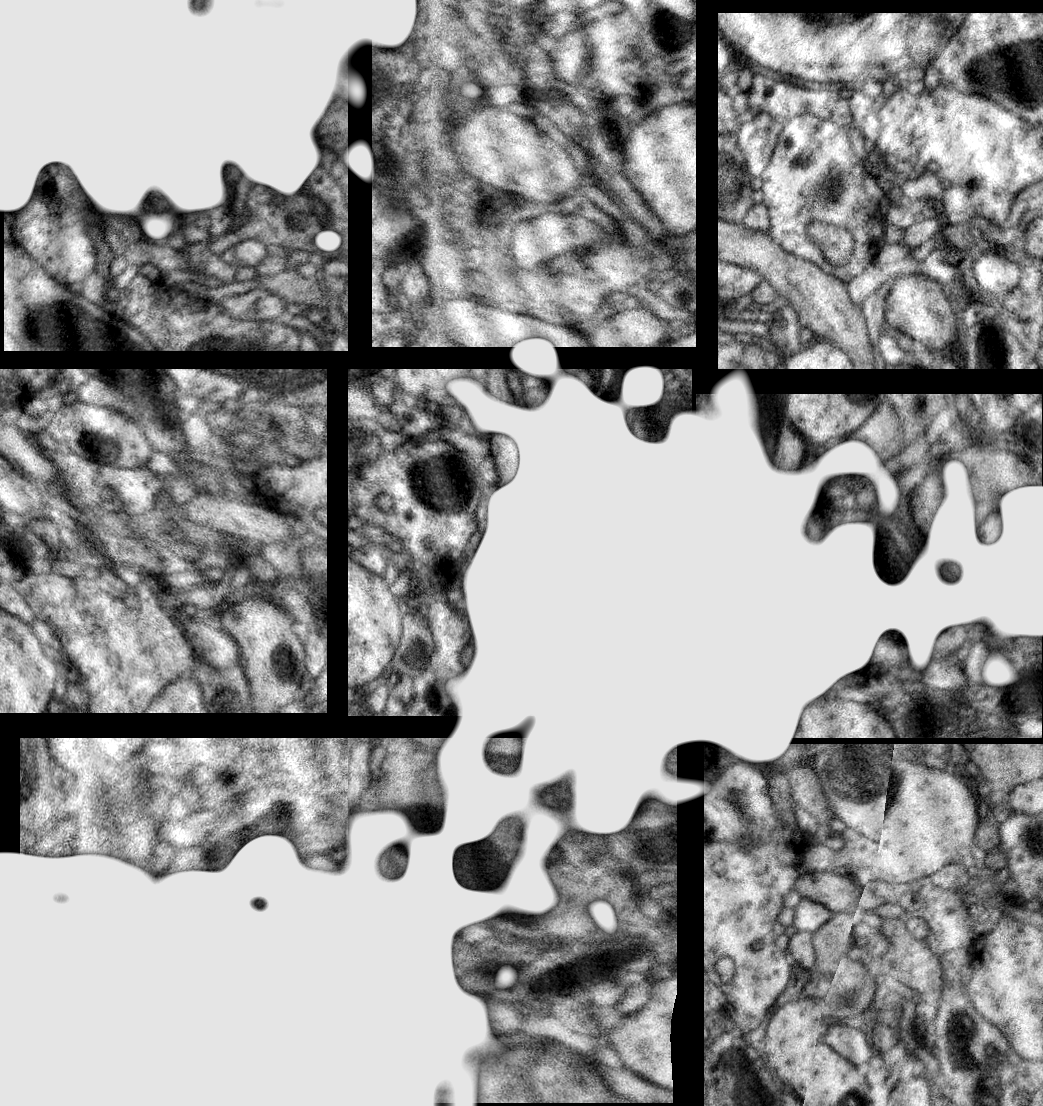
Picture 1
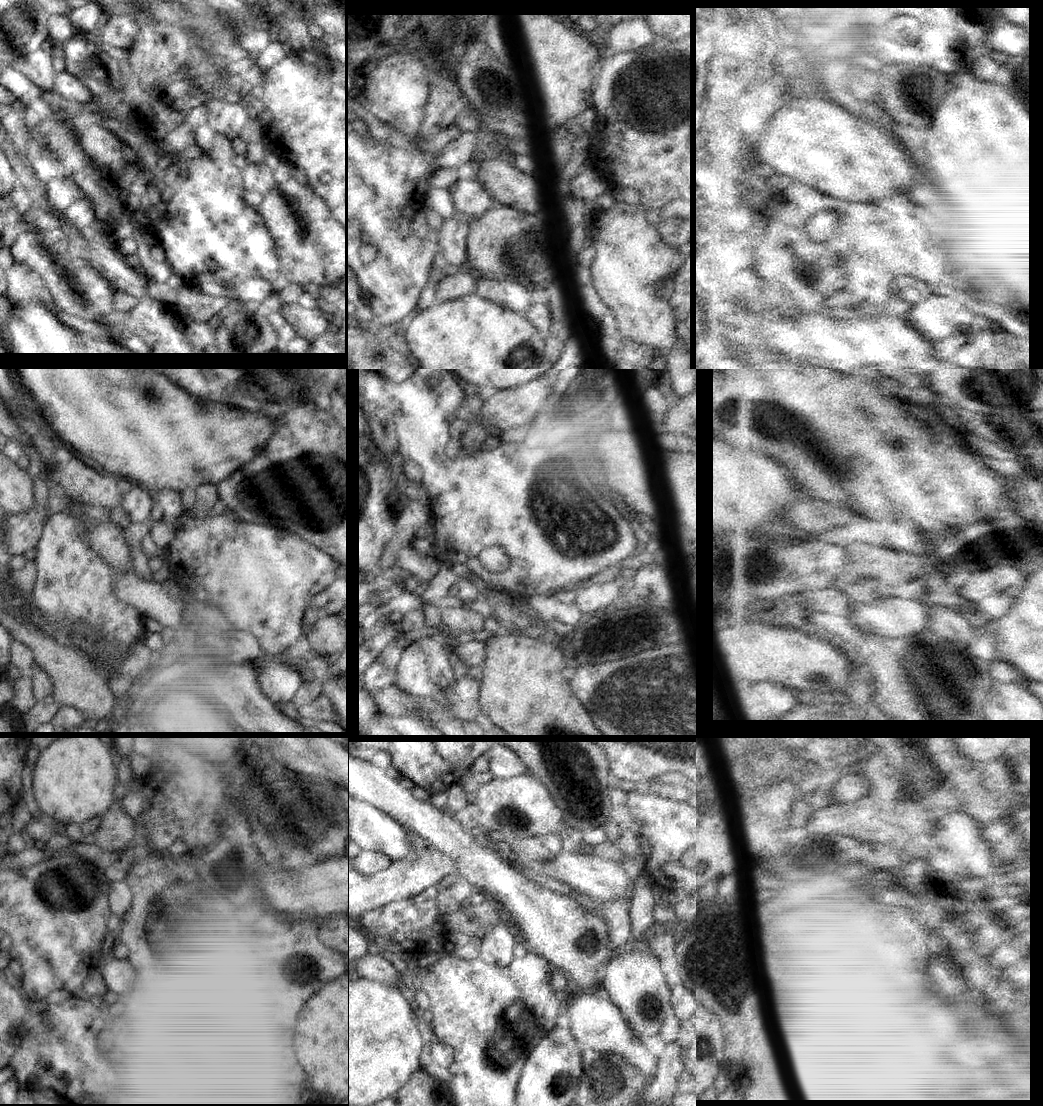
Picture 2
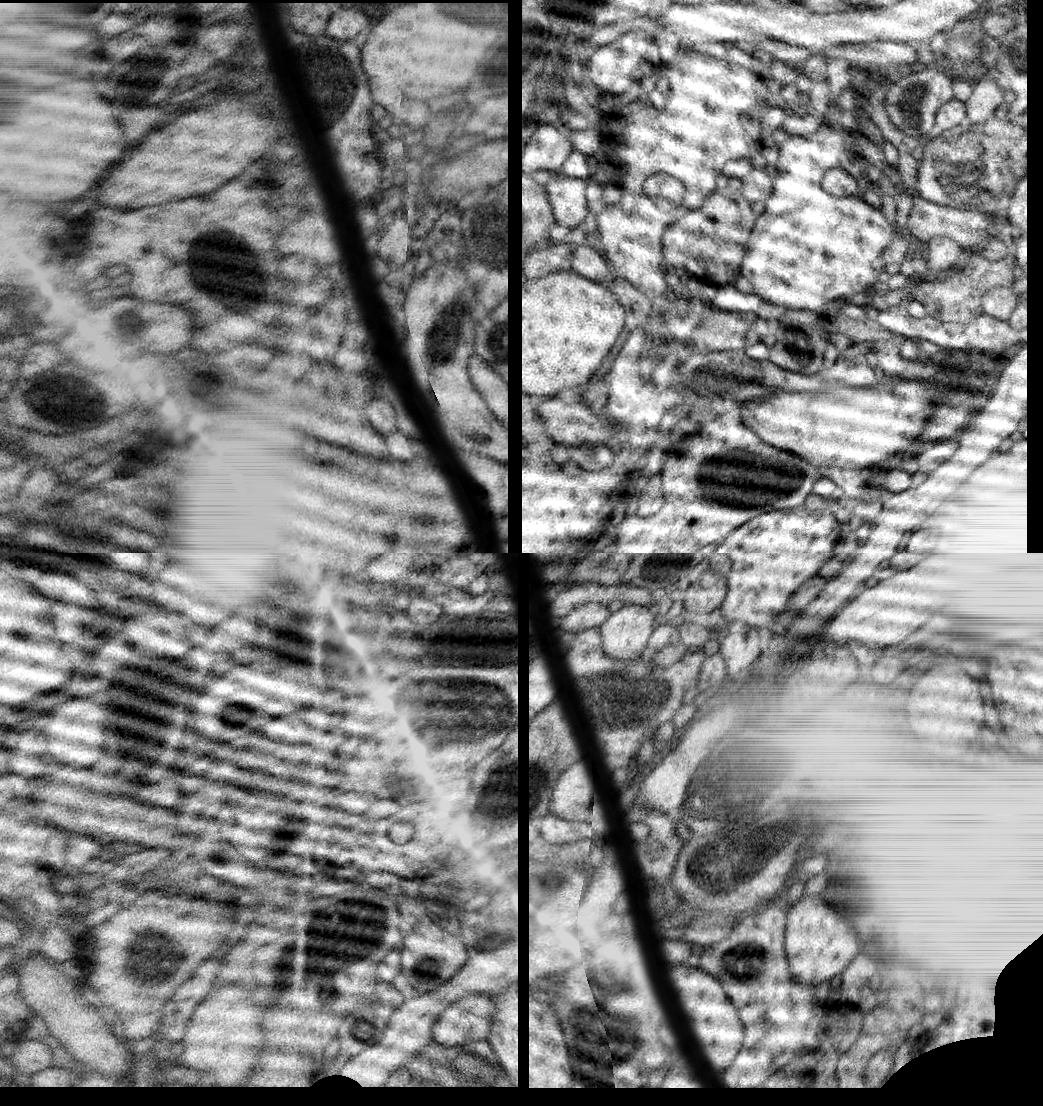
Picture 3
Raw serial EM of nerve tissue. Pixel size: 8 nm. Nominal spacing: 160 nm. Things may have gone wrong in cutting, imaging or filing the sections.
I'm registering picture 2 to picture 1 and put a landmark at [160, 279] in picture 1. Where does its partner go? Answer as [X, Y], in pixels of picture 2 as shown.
[176, 309]

